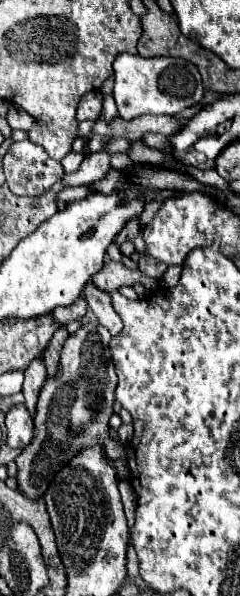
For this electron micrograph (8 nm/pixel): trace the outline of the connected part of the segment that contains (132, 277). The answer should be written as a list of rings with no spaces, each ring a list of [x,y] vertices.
[[[106,261],[104,267],[98,271],[98,275],[94,273],[90,279],[98,289],[110,293],[114,289],[120,289],[122,285],[134,285],[134,283],[142,283],[148,291],[155,291],[159,286],[159,281],[142,275],[142,271],[138,269],[128,269],[124,263],[116,263],[116,261]]]

